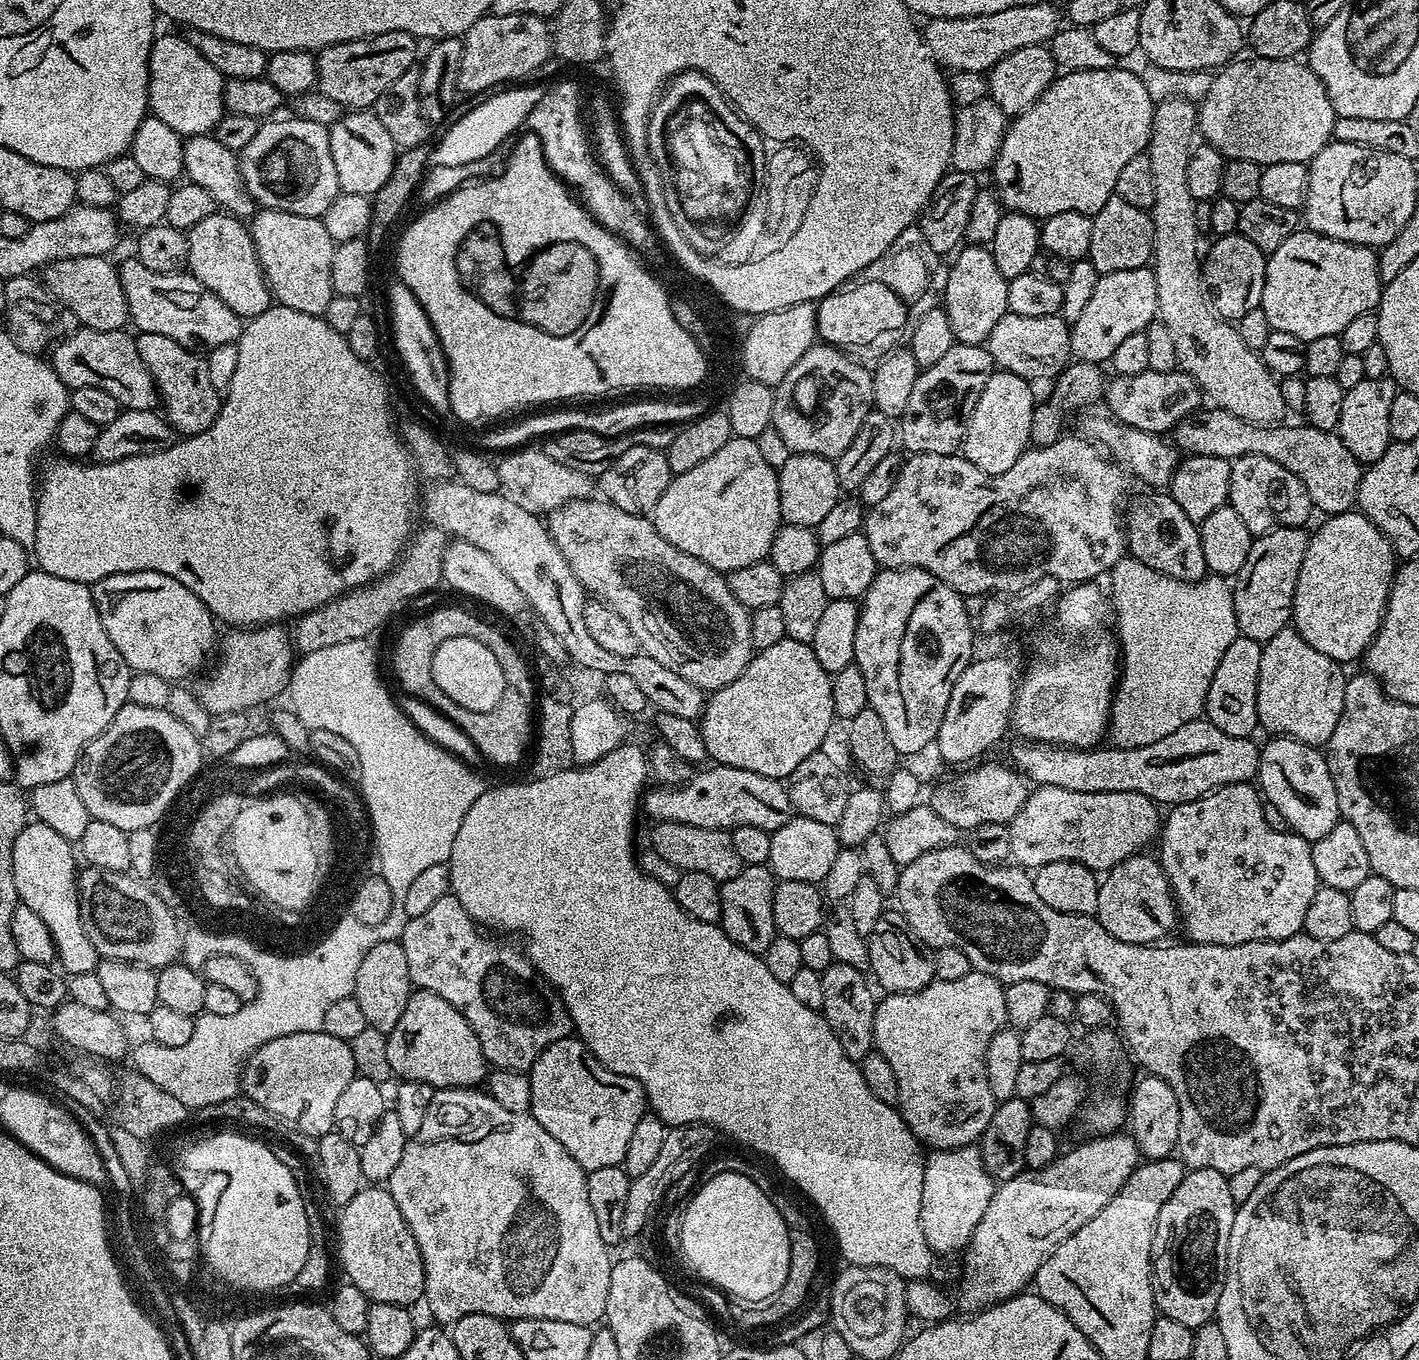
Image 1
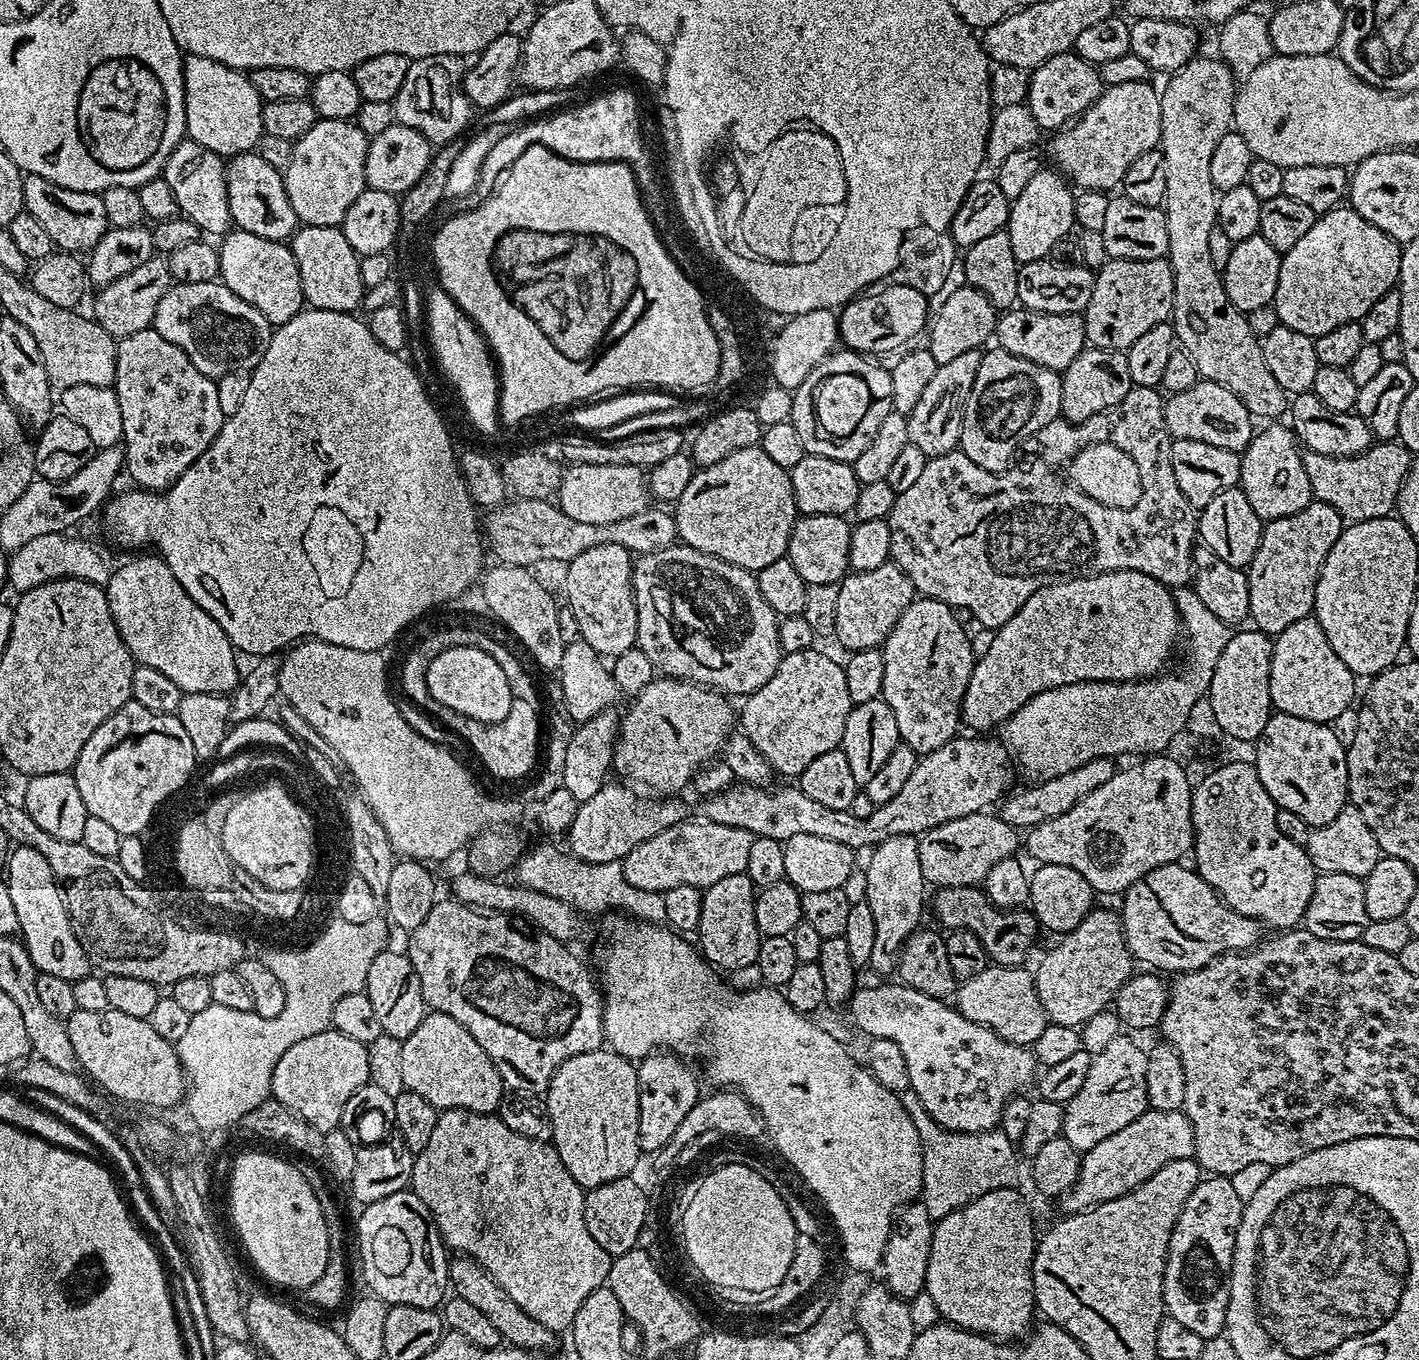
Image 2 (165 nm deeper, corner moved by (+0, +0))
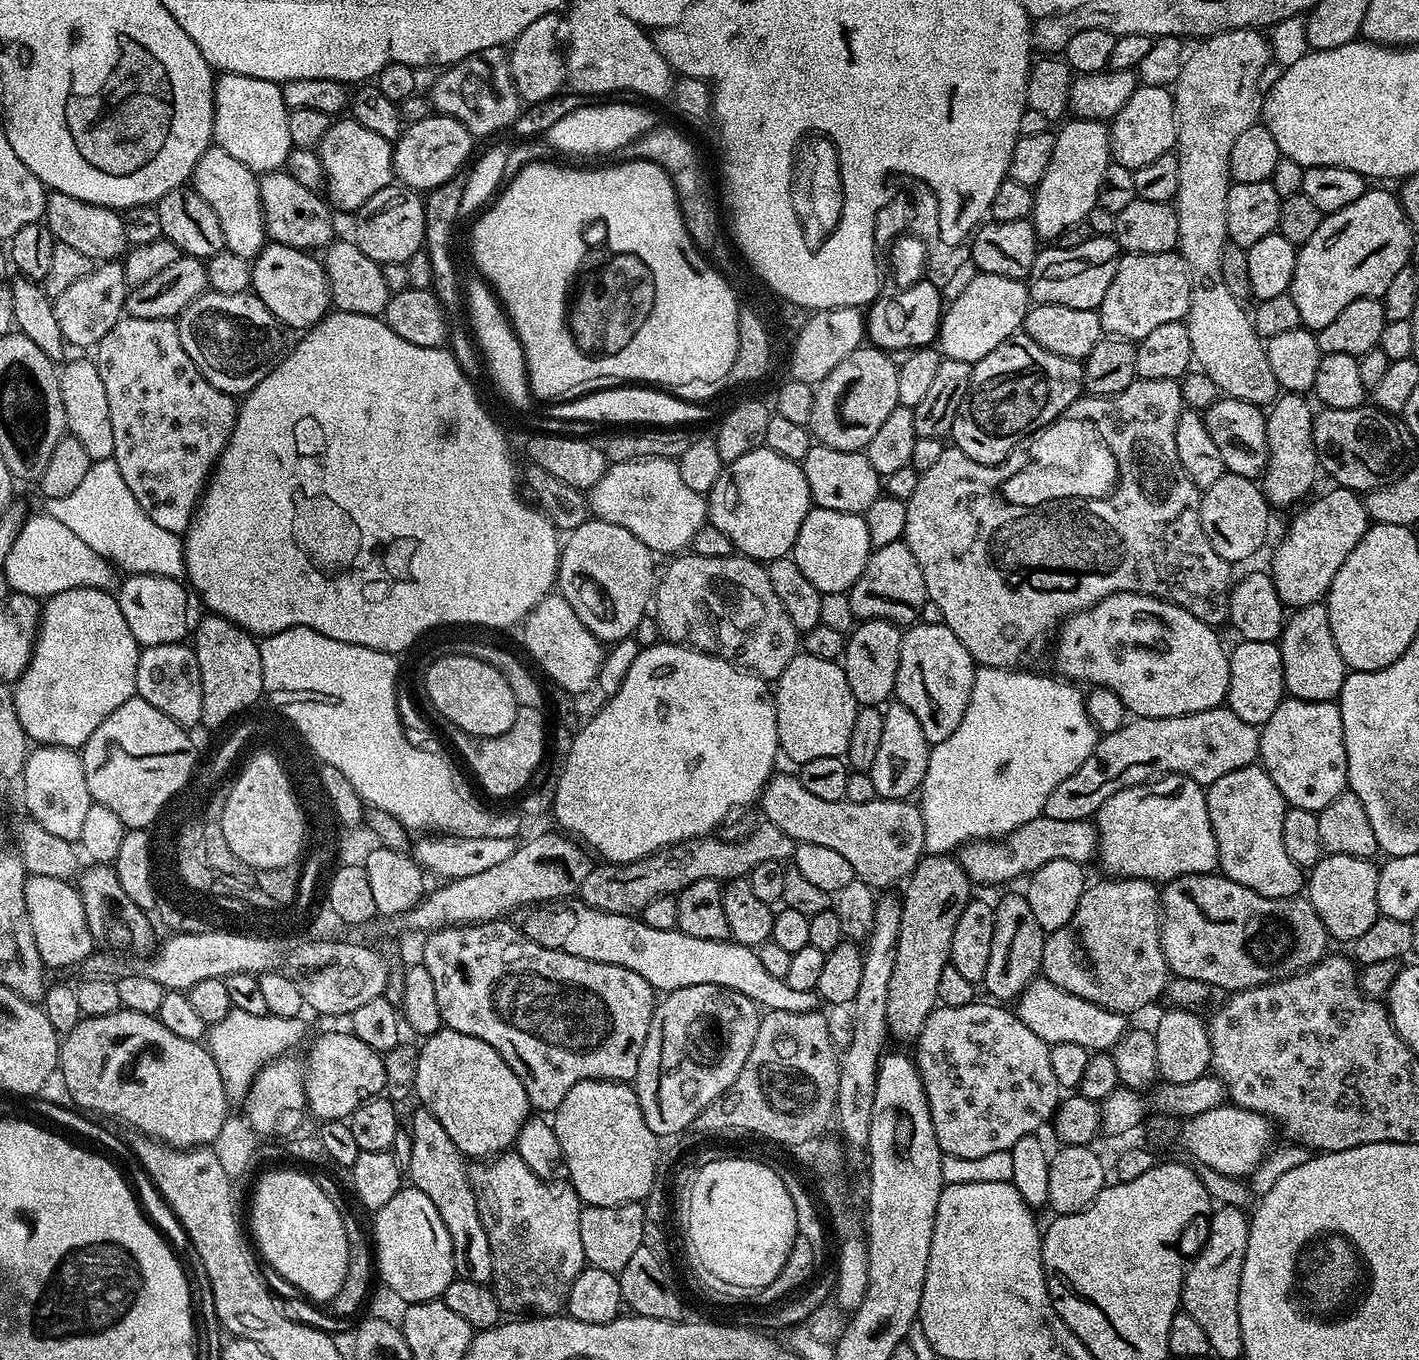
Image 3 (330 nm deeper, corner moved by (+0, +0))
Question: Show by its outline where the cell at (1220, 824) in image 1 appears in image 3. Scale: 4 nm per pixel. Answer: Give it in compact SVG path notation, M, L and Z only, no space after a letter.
M1249 766L1242 770L1230 770L1230 774L1222 774L1222 778L1207 785L1206 806L1210 810L1210 826L1218 842L1219 871L1223 876L1266 898L1295 896L1305 887L1305 873L1290 858L1290 854L1286 854L1286 846L1282 846L1282 822L1286 807L1284 799L1263 767Z

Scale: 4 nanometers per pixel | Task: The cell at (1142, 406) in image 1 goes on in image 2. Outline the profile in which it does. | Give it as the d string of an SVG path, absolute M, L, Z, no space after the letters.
M1200 378L1189 389L1171 393L1163 401L1164 421L1169 437L1178 440L1206 442L1210 446L1222 446L1222 450L1243 453L1244 447L1254 435L1254 417L1242 406L1238 394L1230 394L1226 386Z

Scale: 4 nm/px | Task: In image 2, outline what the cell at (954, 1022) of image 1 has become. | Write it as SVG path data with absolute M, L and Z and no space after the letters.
M1005 964L984 968L982 974L963 981L957 987L954 993L954 1007L966 1018L970 1018L970 1022L978 1022L994 1030L998 1038L1011 1044L1030 1046L1038 1038L1038 1034L1046 1030L1050 1021L1042 1010L1042 1002L1038 1002L1035 975L1026 969L1024 966Z

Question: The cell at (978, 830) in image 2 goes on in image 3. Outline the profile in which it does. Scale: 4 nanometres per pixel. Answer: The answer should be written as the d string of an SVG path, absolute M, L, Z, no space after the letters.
M1040 815L1014 830L1009 836L1001 836L998 840L973 840L961 847L958 852L960 865L966 870L969 880L973 885L980 884L1004 884L1007 880L1016 880L1027 877L1029 874L1037 872L1046 862L1055 860L1065 860L1066 862L1078 862L1088 866L1092 860L1095 861L1100 847L1100 834L1096 831L1096 825L1091 819L1071 820L1066 822L1059 818L1050 818Z

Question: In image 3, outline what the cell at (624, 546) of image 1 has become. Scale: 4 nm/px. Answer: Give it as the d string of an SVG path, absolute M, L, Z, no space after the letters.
M680 554L673 560L676 561L665 572L663 569L654 589L654 619L659 635L665 641L686 644L709 652L711 656L721 656L769 682L779 680L782 670L786 670L798 654L798 633L794 622L790 622L790 614L786 614L782 602L778 602L774 586L770 586L767 567L739 554L722 558Z

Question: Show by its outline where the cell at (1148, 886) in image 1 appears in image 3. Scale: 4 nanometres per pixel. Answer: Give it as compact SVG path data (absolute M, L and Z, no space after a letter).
M1211 872L1179 876L1160 888L1160 941L1173 977L1198 978L1198 982L1222 986L1228 994L1305 972L1330 952L1326 926L1303 895L1266 898L1223 874Z

